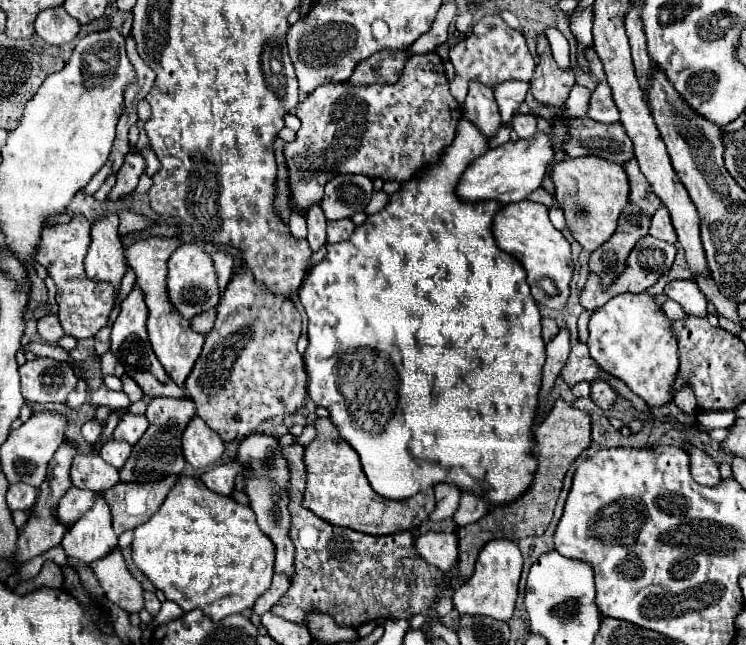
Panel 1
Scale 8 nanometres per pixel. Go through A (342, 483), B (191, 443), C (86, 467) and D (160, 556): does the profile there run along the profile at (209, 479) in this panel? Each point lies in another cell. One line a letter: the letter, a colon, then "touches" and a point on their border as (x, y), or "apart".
A: apart
B: touches (211, 466)
C: apart
D: touches (213, 490)

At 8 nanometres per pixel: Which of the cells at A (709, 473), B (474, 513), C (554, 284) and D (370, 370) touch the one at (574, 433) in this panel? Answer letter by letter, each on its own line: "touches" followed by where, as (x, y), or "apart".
A: apart
B: touches (473, 522)
C: apart
D: touches (534, 475)

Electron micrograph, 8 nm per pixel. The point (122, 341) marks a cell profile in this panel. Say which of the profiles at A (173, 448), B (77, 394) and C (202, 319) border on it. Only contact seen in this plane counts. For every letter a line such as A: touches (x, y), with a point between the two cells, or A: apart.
A: touches (168, 397)
B: apart
C: apart

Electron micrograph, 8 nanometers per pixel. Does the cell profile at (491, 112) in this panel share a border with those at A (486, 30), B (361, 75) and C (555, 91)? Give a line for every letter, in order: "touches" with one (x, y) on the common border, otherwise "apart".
A: touches (478, 82)
B: apart
C: apart

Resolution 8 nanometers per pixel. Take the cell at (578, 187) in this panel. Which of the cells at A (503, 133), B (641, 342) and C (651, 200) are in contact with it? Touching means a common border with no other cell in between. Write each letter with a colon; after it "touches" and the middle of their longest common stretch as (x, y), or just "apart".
A: apart
B: apart
C: touches (628, 182)

